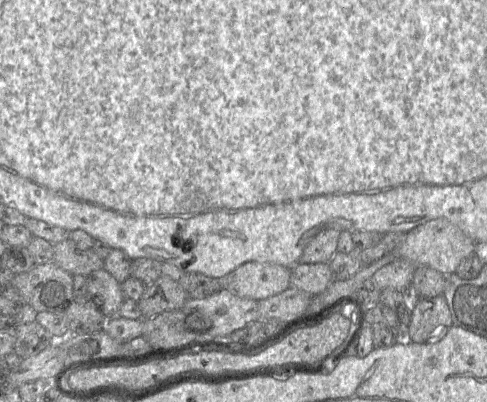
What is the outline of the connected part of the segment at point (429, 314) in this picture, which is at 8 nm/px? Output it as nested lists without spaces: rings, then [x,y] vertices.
[[[443,295],[420,297],[411,312],[405,339],[415,343],[436,342],[452,325],[451,312]]]

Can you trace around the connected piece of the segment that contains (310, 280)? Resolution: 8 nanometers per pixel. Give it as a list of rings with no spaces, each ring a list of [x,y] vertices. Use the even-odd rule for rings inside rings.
[[[298,263],[291,268],[290,286],[316,296],[334,280],[330,264]]]

